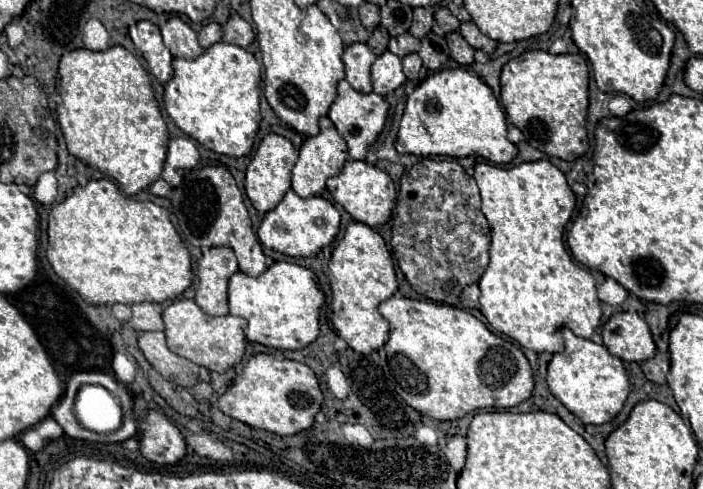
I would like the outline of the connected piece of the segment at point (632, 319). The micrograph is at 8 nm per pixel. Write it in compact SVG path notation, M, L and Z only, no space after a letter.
M635 312L613 314L603 326L603 344L625 362L643 362L655 354L649 326Z

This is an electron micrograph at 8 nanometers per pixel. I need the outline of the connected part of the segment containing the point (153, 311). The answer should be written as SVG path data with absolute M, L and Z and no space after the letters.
M141 302L131 306L133 308L133 316L129 320L129 326L133 330L139 332L147 332L147 330L163 330L163 320L161 320L161 312L155 304L151 302Z

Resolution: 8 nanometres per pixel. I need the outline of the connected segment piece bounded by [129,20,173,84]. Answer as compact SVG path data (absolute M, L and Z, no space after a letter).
M141 20L129 28L129 34L135 48L145 58L149 66L149 74L153 74L161 84L169 82L173 78L173 68L171 68L173 56L165 48L159 28L147 20Z

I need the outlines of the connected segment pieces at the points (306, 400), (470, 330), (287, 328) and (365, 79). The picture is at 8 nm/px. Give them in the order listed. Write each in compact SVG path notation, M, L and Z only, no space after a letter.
M255 354L245 364L243 374L219 398L219 410L253 428L261 428L279 436L291 436L307 430L323 402L315 372L295 360L277 360L271 354Z
M391 296L379 304L379 312L391 326L391 336L385 344L385 350L395 380L395 392L417 412L435 420L455 420L477 408L513 408L531 396L533 372L521 348L515 342L493 334L467 310L431 300Z
M275 262L267 272L253 278L235 272L229 278L229 310L233 316L247 320L245 336L277 350L299 350L309 346L319 334L319 310L325 294L317 284L317 276L293 262Z
M351 44L345 48L343 56L345 78L359 92L371 92L371 64L375 62L375 54L367 44Z

